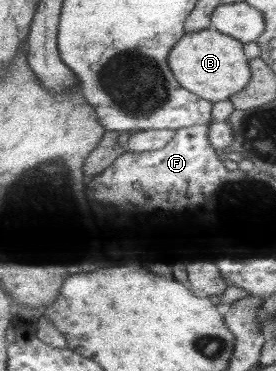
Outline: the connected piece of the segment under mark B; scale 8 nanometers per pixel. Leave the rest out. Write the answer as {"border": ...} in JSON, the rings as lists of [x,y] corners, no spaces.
{"border":[[[206,28],[198,32],[184,33],[170,49],[166,57],[168,69],[172,72],[176,83],[198,98],[207,100],[209,103],[223,101],[242,90],[250,81],[250,68],[246,56],[242,53],[242,44],[230,36],[223,35],[214,28]]]}

